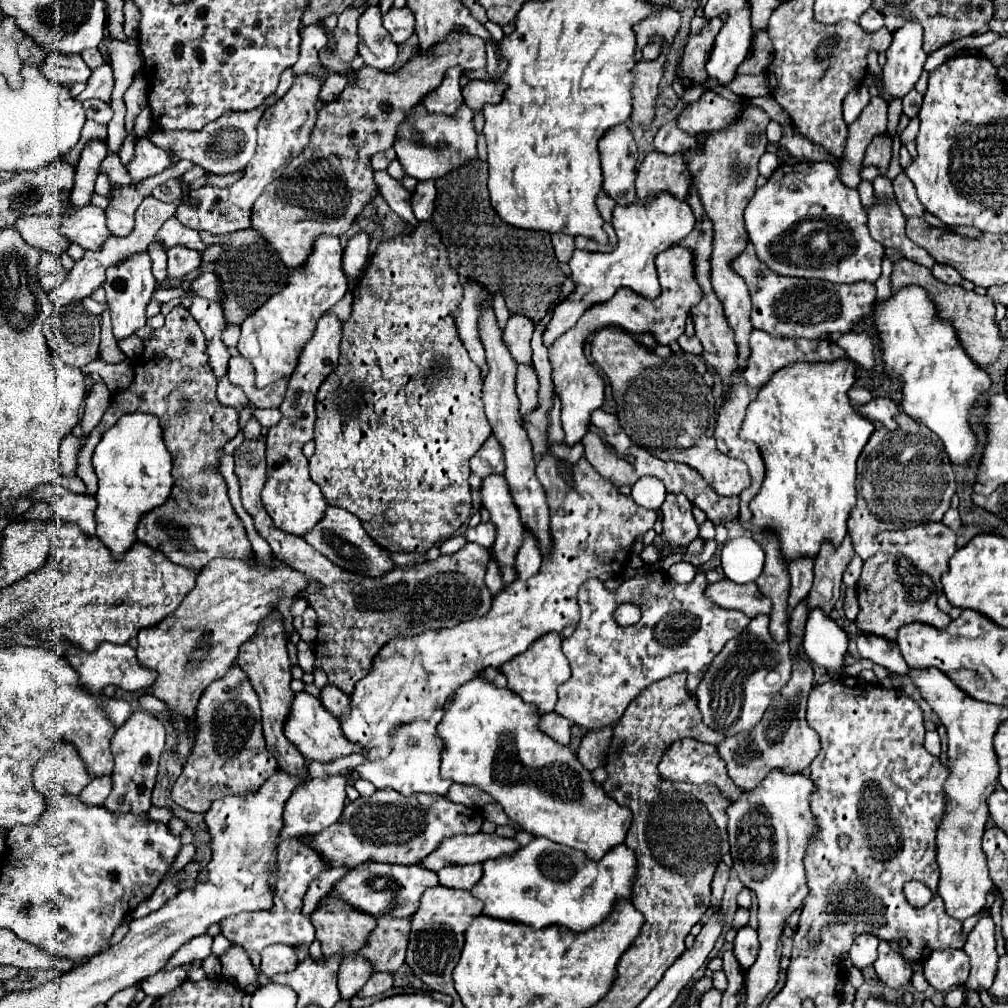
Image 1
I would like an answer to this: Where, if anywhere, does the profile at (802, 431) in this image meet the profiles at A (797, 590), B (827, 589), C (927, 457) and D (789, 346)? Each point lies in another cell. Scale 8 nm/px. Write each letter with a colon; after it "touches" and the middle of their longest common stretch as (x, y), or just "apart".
A: touches (800, 557)
B: touches (830, 542)
C: touches (861, 451)
D: touches (797, 362)

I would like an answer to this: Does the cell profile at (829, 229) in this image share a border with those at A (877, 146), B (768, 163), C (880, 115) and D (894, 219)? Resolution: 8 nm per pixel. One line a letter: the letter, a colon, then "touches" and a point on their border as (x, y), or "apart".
A: apart
B: touches (774, 171)
C: touches (842, 181)
D: touches (869, 230)

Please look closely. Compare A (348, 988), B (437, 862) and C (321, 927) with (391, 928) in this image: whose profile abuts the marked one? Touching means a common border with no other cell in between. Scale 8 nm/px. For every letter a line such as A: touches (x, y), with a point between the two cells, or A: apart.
A: touches (367, 961)
B: apart
C: touches (368, 937)

